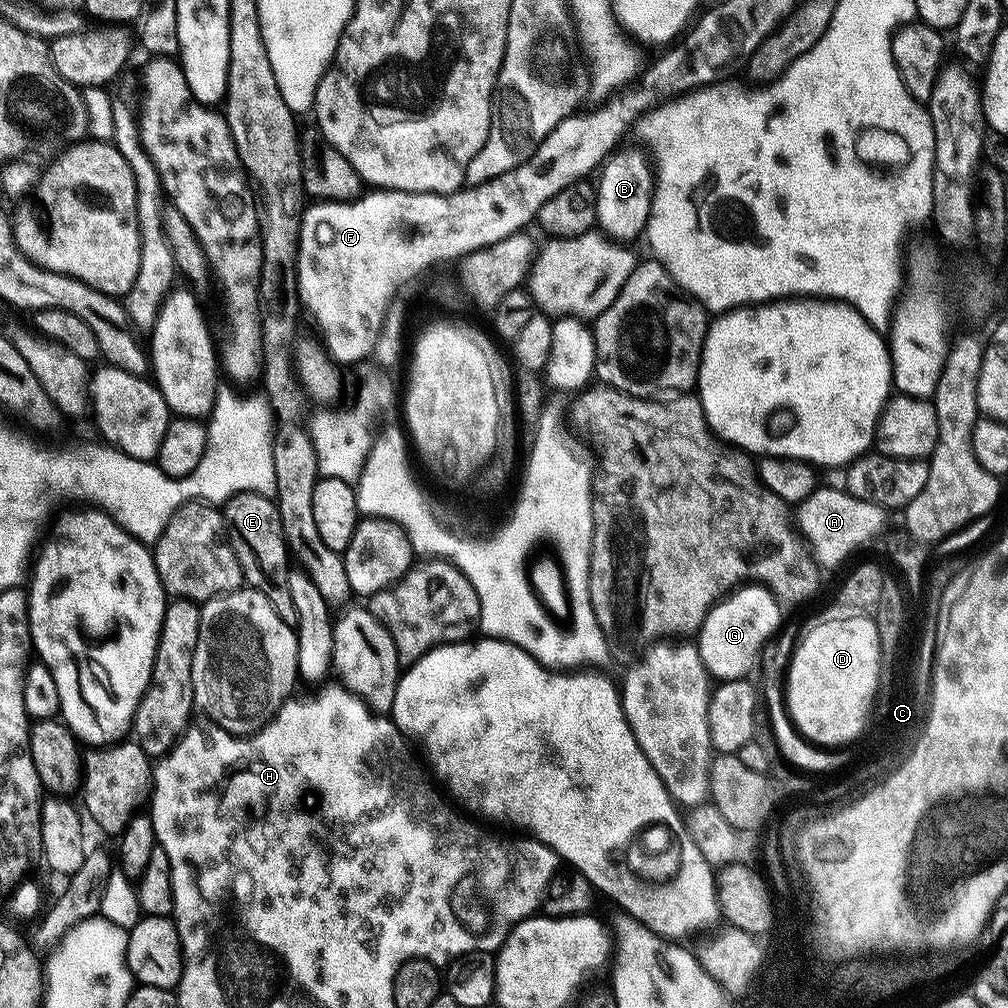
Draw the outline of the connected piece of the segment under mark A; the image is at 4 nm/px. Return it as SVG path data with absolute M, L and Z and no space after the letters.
M817 487L801 504L795 505L794 524L798 529L805 545L810 549L810 555L821 569L836 568L855 548L863 546L867 540L872 540L884 528L885 509L878 504L871 504L869 500L854 498L848 491L836 488Z

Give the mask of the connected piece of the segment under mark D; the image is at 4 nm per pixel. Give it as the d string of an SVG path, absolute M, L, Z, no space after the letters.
M844 614L841 620L824 620L821 624L816 624L804 637L799 637L800 645L791 653L790 661L792 665L788 668L788 678L786 677L786 703L787 712L795 724L797 731L805 740L817 746L848 746L846 744L857 739L860 729L860 716L864 716L864 711L868 709L868 700L872 700L872 688L876 688L876 640L881 637L878 634L878 626L875 625L873 617L868 614Z

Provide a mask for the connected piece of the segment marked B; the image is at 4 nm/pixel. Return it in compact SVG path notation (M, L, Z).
M623 148L613 152L602 165L596 191L596 219L599 227L610 236L628 240L628 237L645 231L652 209L652 194L656 191L656 178L649 153L647 156L636 148Z

